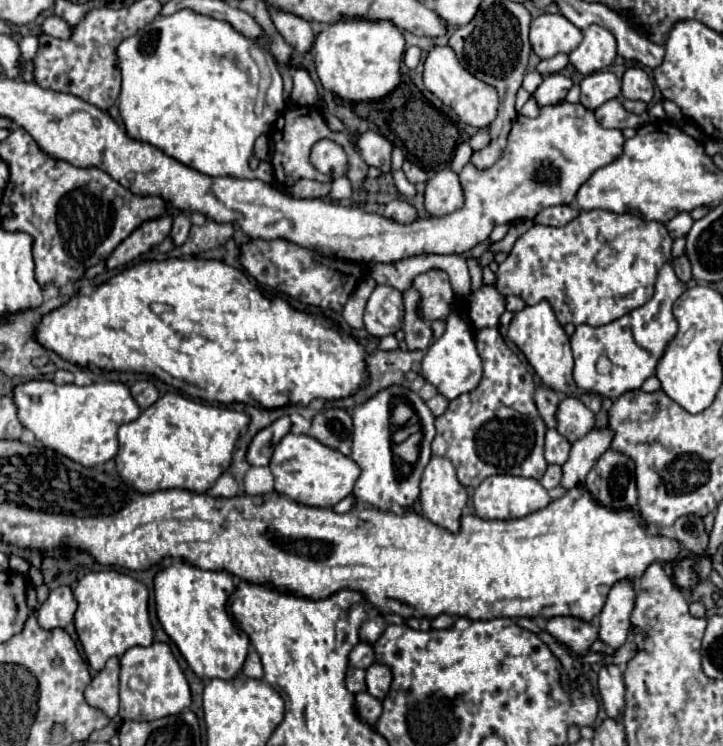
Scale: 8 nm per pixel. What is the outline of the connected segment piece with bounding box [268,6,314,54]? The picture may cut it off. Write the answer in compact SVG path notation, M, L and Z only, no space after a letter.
M268 6L270 14L272 14L272 22L276 26L276 30L282 34L282 38L300 54L308 52L314 40L314 32L308 20L290 14L290 12L282 12L274 6Z

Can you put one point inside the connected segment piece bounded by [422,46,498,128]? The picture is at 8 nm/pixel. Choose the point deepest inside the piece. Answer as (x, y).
(475, 102)

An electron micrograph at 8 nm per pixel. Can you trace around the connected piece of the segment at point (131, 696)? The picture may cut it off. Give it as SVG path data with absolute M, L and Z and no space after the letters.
M154 642L148 648L134 646L122 656L120 664L120 716L124 720L152 722L164 716L176 716L192 704L188 680L184 678L168 644Z

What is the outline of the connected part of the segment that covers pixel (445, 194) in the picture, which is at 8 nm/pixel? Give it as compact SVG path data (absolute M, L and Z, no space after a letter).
M442 168L428 180L424 204L430 216L446 216L464 206L460 178L452 168Z

